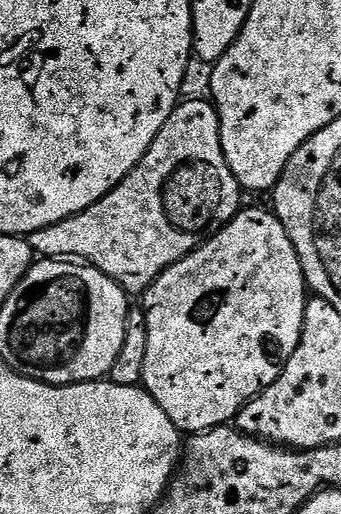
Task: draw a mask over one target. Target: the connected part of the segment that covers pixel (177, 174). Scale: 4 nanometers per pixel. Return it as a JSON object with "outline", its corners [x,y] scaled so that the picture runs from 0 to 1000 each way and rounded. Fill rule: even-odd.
{"outline":[[[537,195],[507,214],[507,222],[496,222],[496,230],[484,237],[484,245],[472,245],[472,261],[460,261],[460,268],[449,268],[449,284],[437,284],[437,292],[425,300],[425,307],[413,307],[413,315],[390,329],[367,348],[340,362],[320,377],[308,377],[308,385],[296,385],[273,401],[261,401],[243,412],[229,412],[223,420],[191,424],[179,432],[167,432],[155,440],[132,440],[120,447],[91,453],[85,465],[91,469],[94,492],[111,494],[126,502],[152,506],[202,506],[211,510],[240,510],[264,514],[267,519],[296,525],[320,541],[331,541],[331,549],[343,549],[358,556],[361,566],[375,572],[416,572],[449,547],[463,541],[472,531],[519,512],[531,502],[554,496],[569,482],[581,482],[598,467],[610,467],[616,459],[645,451],[704,411],[701,379],[707,368],[701,356],[689,352],[689,342],[672,331],[672,315],[654,298],[648,284],[648,253],[642,251],[642,218],[630,212],[619,195]]]}

